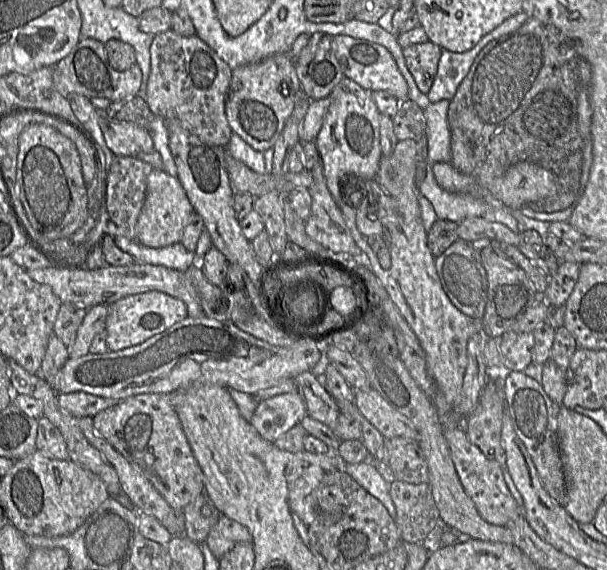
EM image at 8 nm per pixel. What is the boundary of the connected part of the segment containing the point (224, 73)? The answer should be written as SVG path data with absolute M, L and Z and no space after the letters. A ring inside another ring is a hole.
M171 29L154 36L145 101L155 116L178 118L200 140L226 147L233 133L225 113L232 69L196 34L180 36Z

